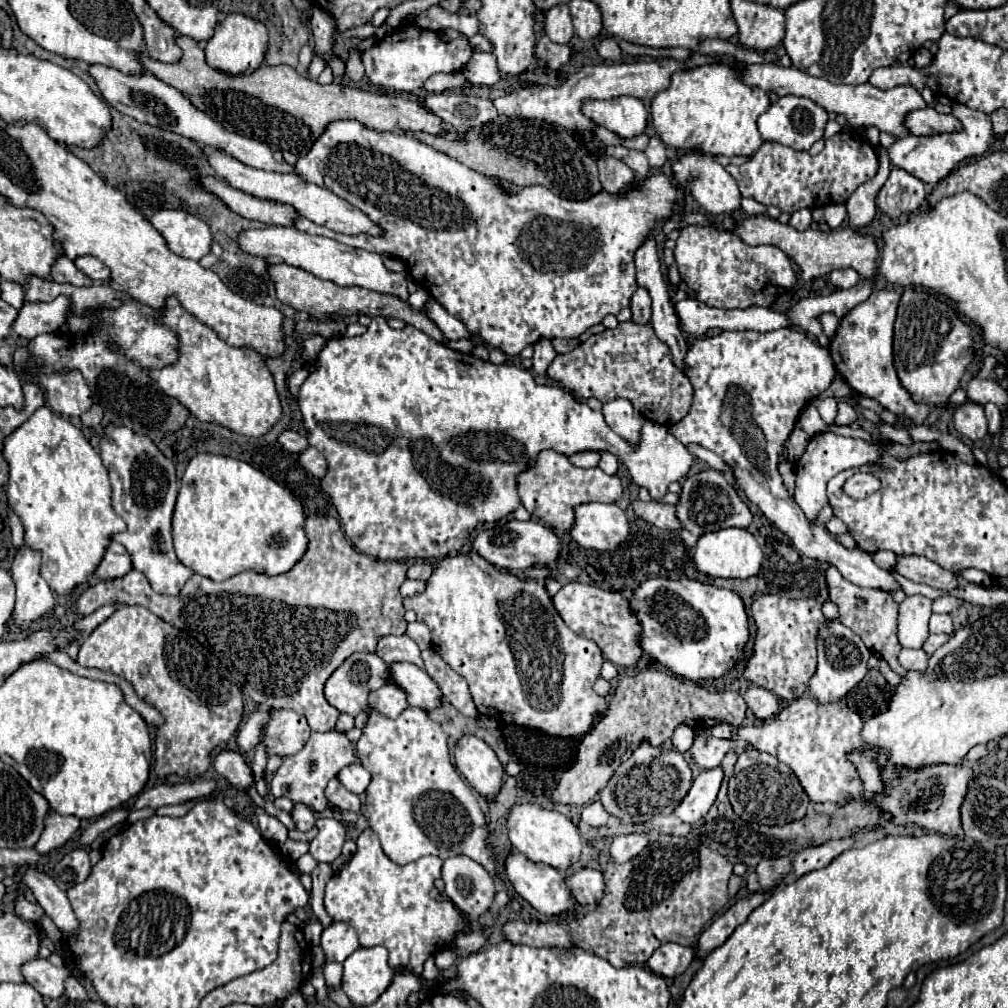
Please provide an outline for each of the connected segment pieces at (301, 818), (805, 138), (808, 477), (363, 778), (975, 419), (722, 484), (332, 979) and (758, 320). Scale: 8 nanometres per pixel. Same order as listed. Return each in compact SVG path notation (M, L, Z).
M295 803L293 811L291 811L291 817L293 817L299 831L309 831L315 825L315 815L305 803Z
M795 95L781 97L775 105L771 105L757 119L759 133L763 135L765 141L777 141L777 143L787 145L787 147L791 147L795 151L807 151L815 141L823 139L825 125L827 125L827 111L823 107L819 107L817 103L813 103L811 99L795 97Z
M823 433L817 435L809 441L803 457L795 463L795 475L797 475L797 487L795 487L795 501L797 505L803 509L805 517L809 521L815 521L817 513L827 505L827 497L825 497L825 485L831 477L835 477L837 473L845 471L845 469L855 469L867 463L875 463L879 461L879 445L869 445L863 439L849 439L849 437L841 437L835 433Z
M355 761L349 767L345 767L337 777L339 777L339 781L343 783L345 789L349 789L351 793L357 793L357 795L361 795L367 789L369 781L371 781L369 771L359 761Z
M965 403L957 409L953 415L953 421L957 425L957 431L963 437L969 437L971 441L983 441L987 439L987 419L983 413L983 407L977 403Z
M707 469L703 473L687 477L685 483L681 485L679 503L677 503L677 519L681 521L683 529L693 533L695 537L701 537L709 531L739 527L739 521L753 521L753 515L749 507L739 499L735 487L731 487L725 481L725 477L717 473L715 469Z
M327 963L327 965L323 967L323 973L325 973L326 985L333 987L333 989L339 989L343 965L341 965L341 963Z
M683 299L675 303L675 311L679 315L681 329L685 329L693 337L703 335L710 328L723 331L773 331L791 325L785 313L777 313L765 307L715 309L695 299Z

